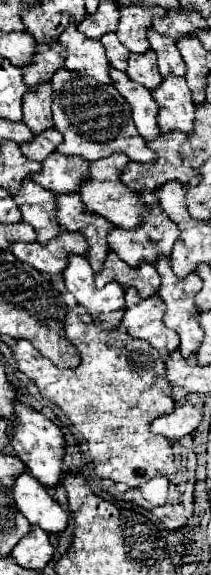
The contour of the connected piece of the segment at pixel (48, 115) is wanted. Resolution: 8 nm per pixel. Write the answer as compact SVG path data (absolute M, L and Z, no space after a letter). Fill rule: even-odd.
M48 83L24 95L24 119L22 121L26 121L28 129L32 129L34 135L42 133L44 129L54 127L50 105L52 105L52 89Z

